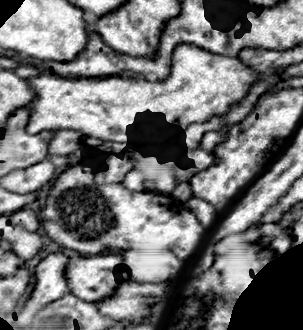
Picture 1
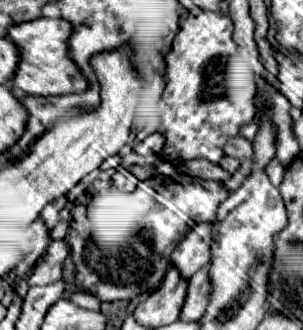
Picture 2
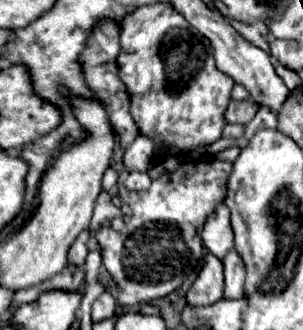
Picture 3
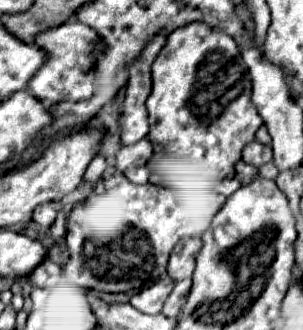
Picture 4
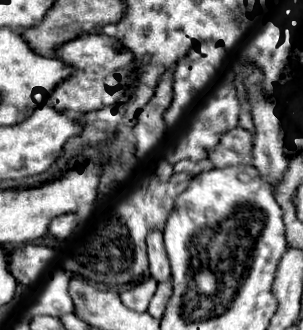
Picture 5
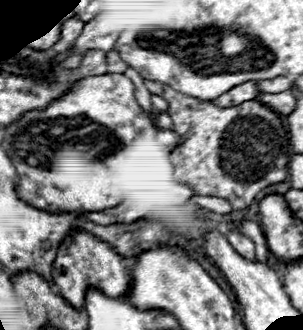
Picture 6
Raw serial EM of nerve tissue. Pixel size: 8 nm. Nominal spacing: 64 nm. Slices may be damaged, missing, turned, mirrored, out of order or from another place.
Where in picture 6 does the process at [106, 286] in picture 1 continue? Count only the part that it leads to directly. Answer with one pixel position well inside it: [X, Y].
[283, 102]

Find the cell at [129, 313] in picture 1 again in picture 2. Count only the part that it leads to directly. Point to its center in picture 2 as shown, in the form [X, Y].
[199, 289]

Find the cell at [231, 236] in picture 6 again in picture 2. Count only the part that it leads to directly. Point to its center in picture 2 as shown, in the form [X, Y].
[51, 214]

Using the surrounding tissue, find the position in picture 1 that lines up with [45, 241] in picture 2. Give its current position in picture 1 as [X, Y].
[35, 157]

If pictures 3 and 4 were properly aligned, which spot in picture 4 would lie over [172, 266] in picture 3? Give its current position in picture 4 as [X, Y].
[128, 268]

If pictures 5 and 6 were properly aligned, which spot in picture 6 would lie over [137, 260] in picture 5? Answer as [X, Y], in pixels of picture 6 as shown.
[245, 111]

